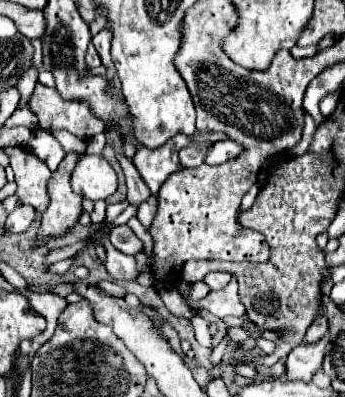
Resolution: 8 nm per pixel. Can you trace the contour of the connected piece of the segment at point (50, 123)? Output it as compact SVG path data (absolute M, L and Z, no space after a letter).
M37 83L31 95L31 111L37 115L37 127L41 131L67 129L75 137L87 141L97 133L103 133L105 123L91 113L89 103L83 101L61 101L55 88Z

